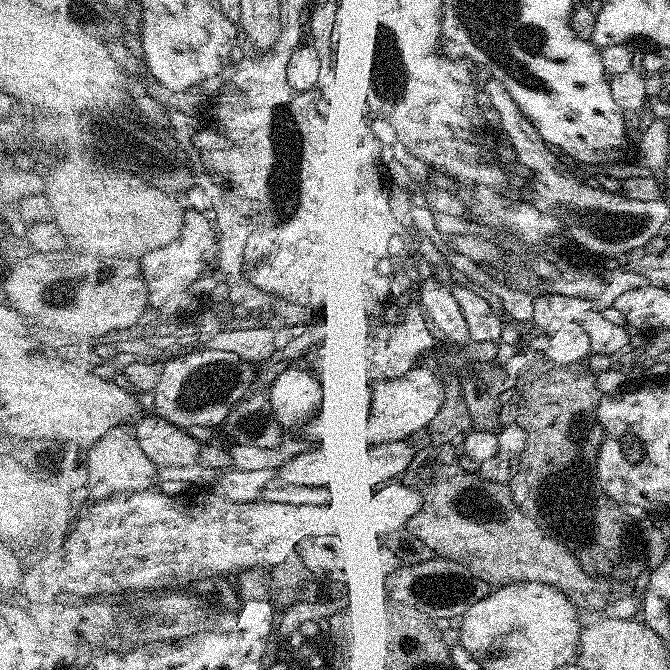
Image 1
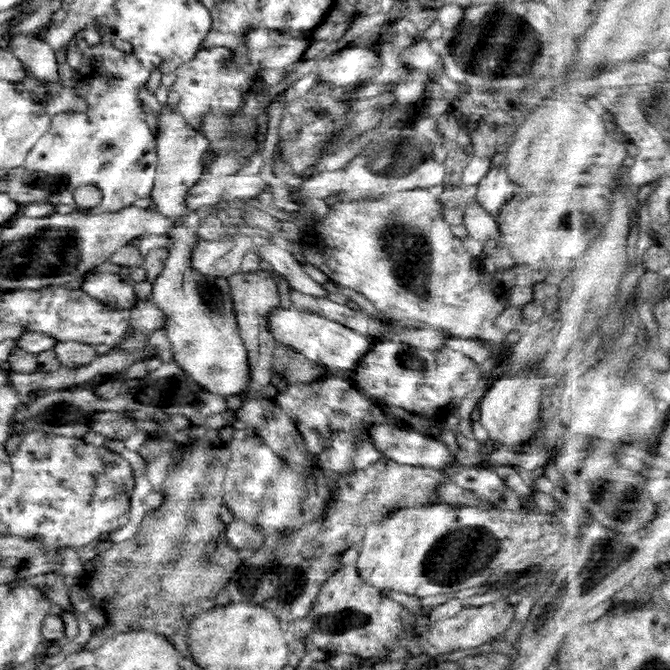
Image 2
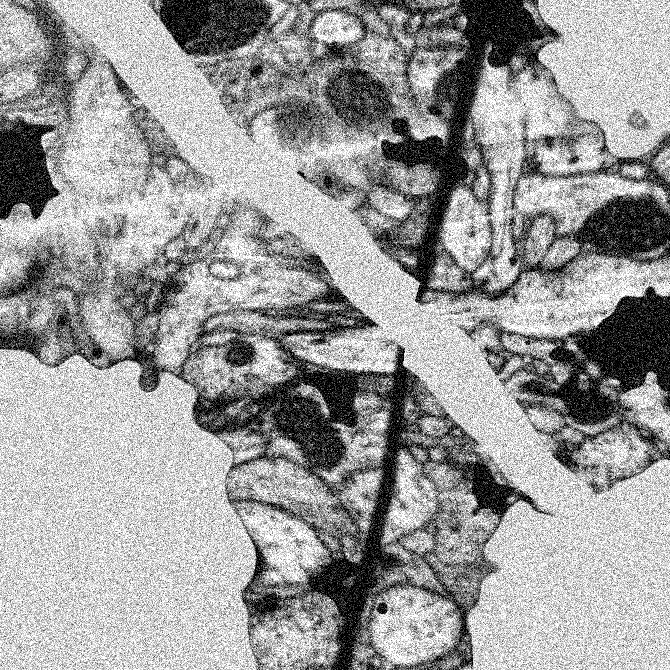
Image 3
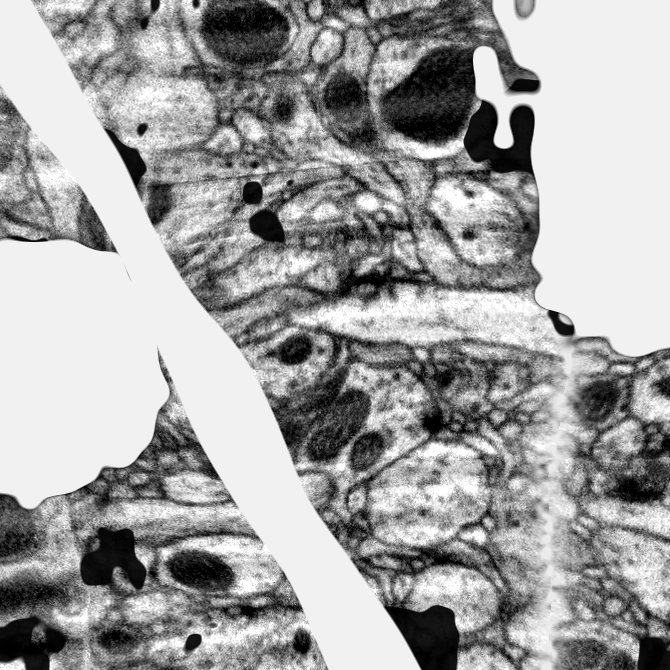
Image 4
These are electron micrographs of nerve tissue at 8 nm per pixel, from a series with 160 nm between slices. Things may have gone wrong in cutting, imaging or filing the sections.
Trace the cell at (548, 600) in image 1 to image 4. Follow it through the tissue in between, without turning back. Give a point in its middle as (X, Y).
(448, 600)

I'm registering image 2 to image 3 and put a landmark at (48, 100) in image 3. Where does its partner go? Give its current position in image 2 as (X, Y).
(606, 71)

